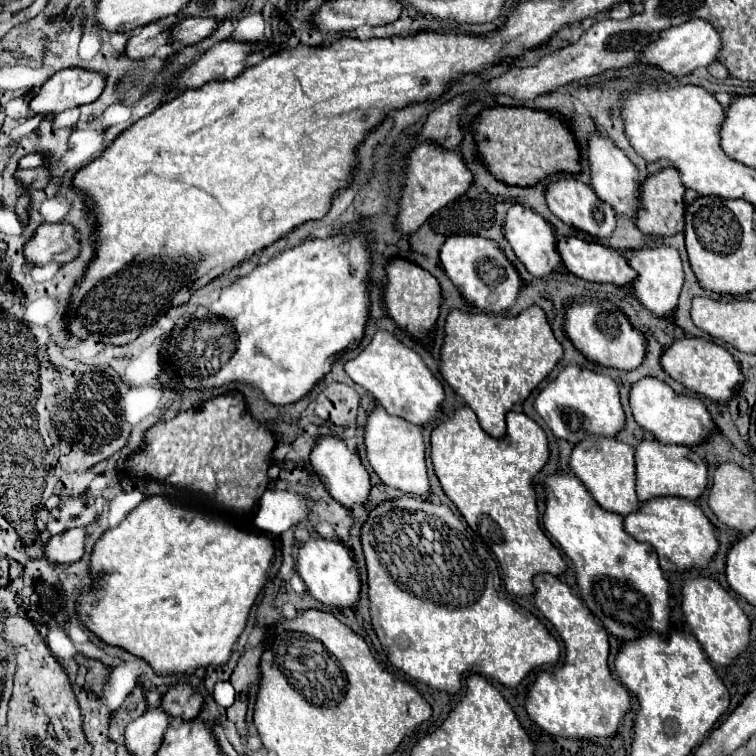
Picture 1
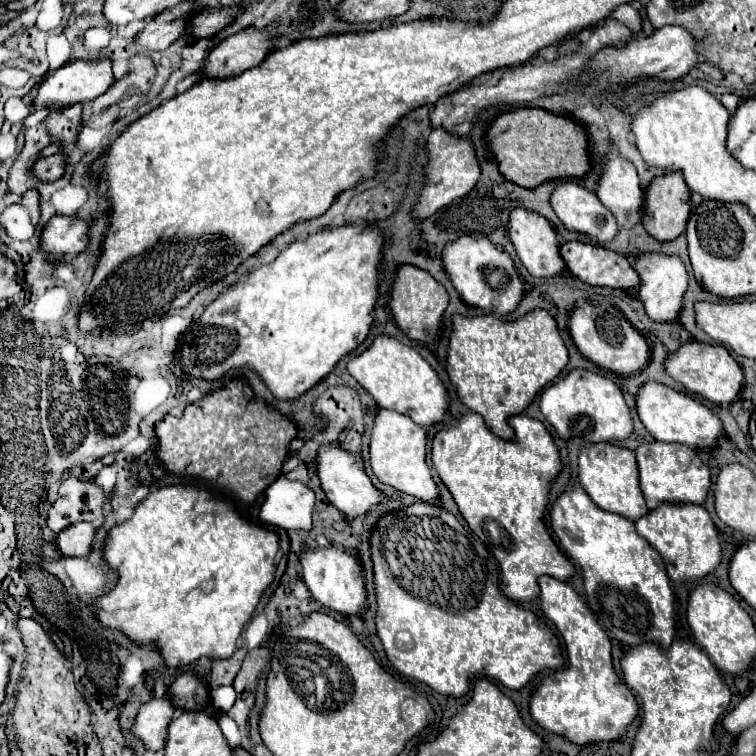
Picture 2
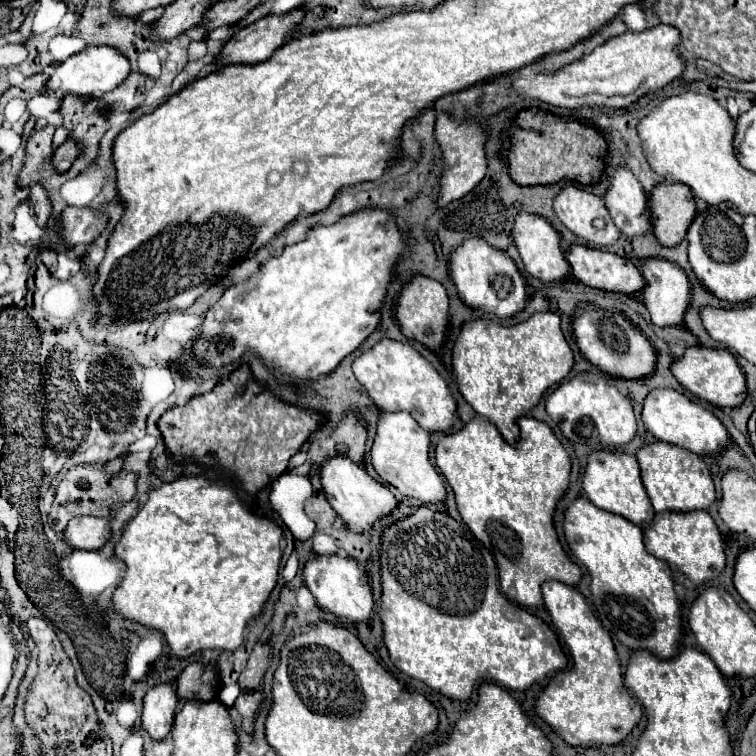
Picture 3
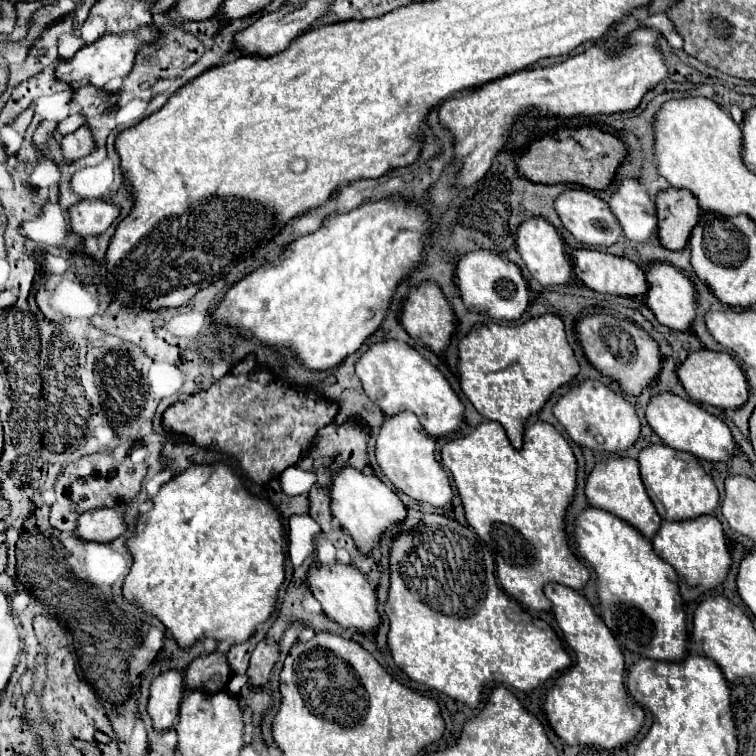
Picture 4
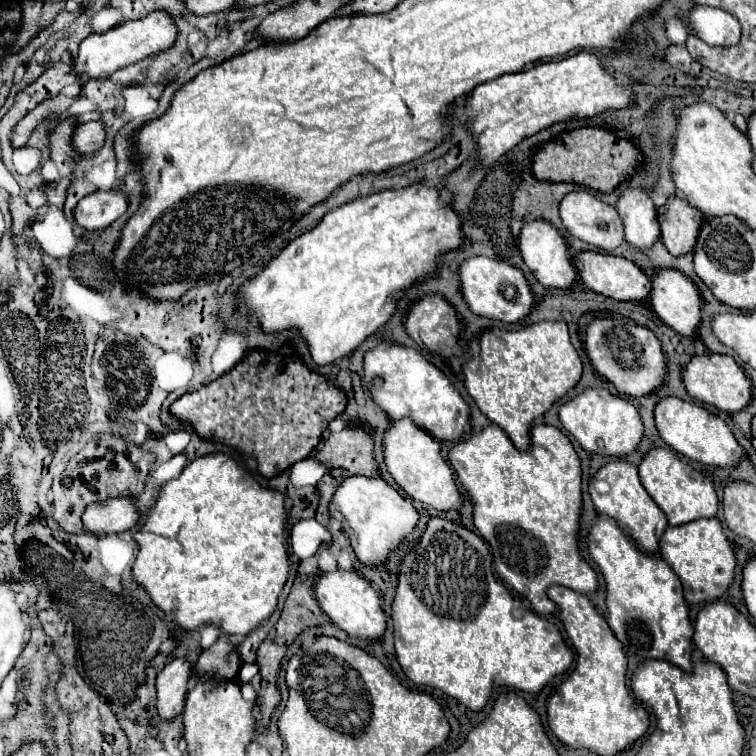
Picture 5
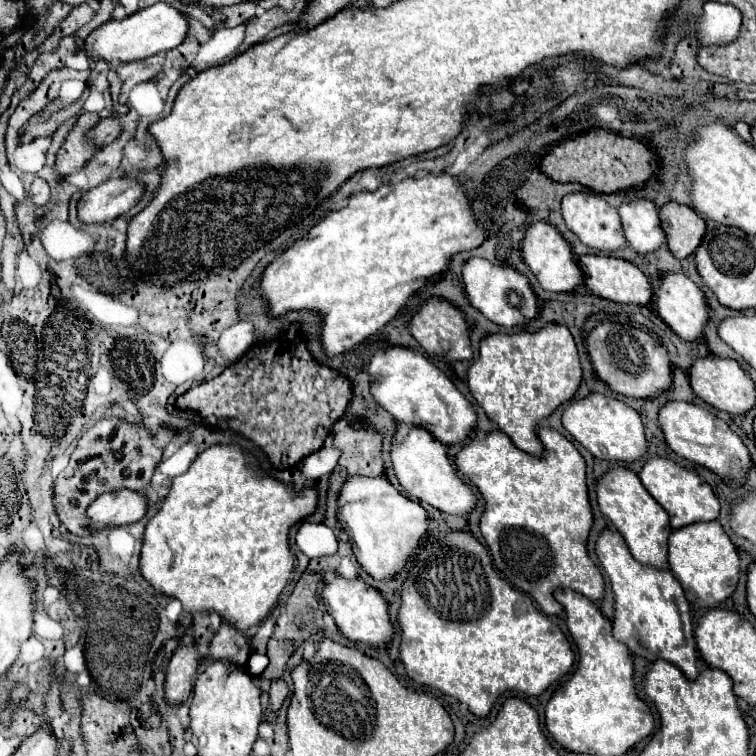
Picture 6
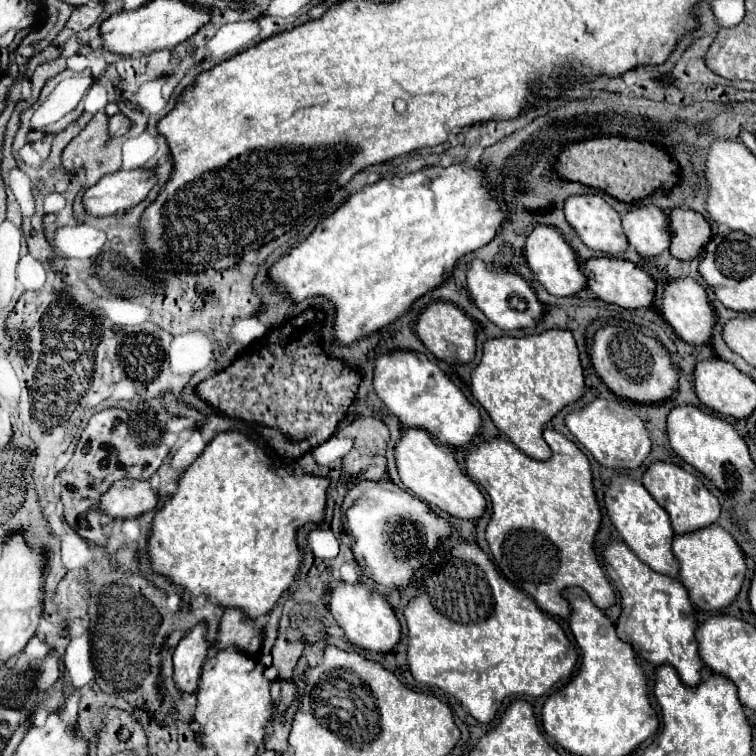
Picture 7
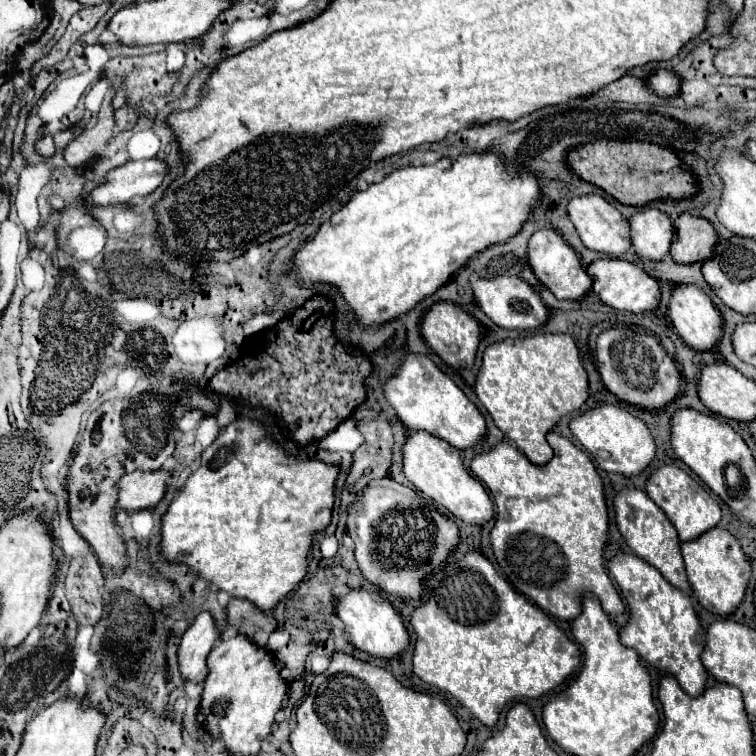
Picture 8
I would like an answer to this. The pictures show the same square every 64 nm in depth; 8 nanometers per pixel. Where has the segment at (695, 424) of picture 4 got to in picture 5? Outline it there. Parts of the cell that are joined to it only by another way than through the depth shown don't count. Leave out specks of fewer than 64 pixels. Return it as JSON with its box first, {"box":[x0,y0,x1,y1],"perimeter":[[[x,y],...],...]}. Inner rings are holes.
{"box":[654,396,744,468],"perimeter":[[[666,396],[654,406],[654,422],[656,422],[660,438],[672,450],[680,452],[682,456],[686,456],[690,460],[710,464],[710,466],[720,466],[720,468],[732,468],[744,456],[742,446],[736,442],[736,438],[734,438],[732,430],[726,426],[726,422],[722,418],[710,414],[708,410],[704,410],[698,404],[684,402],[674,396]]]}

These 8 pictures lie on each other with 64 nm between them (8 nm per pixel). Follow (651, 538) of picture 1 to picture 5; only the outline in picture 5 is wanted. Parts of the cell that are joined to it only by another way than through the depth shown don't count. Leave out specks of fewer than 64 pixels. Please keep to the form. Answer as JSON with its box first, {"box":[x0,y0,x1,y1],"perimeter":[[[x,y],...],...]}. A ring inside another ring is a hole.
{"box":[658,518,734,604],"perimeter":[[[700,518],[680,526],[668,526],[660,538],[658,550],[662,560],[668,562],[682,580],[684,598],[690,604],[702,604],[720,598],[734,578],[734,550],[724,536],[718,518]]]}

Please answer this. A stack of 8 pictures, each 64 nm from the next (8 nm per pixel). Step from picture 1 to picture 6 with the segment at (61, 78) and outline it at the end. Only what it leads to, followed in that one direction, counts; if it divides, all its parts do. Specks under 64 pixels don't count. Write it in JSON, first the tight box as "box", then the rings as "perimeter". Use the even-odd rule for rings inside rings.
{"box":[84,2,188,66],"perimeter":[[[158,2],[146,10],[140,10],[136,14],[130,14],[122,20],[106,22],[100,28],[96,28],[84,42],[84,52],[88,60],[94,62],[106,62],[108,66],[114,66],[116,62],[132,62],[132,60],[144,60],[160,52],[168,52],[176,48],[188,30],[188,20],[184,14],[174,10],[170,4]]]}

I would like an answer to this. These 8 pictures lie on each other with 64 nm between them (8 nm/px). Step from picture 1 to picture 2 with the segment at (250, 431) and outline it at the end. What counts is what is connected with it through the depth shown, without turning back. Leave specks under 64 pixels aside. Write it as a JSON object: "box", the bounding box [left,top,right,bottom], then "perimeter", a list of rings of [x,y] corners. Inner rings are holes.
{"box":[154,380,296,504],"perimeter":[[[232,380],[222,390],[216,390],[198,402],[188,404],[180,418],[166,416],[156,424],[154,432],[158,438],[156,460],[168,474],[208,482],[214,492],[234,500],[238,498],[242,504],[252,504],[262,494],[262,490],[266,490],[280,476],[280,468],[288,454],[288,442],[296,438],[296,426],[276,410],[268,408],[264,402],[254,400],[250,386],[242,380]]]}

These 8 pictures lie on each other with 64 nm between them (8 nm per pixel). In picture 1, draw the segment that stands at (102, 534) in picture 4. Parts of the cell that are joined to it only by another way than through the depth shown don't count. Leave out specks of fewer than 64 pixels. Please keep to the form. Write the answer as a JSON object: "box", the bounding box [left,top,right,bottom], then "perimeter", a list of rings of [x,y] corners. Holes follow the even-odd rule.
{"box":[44,528,84,564],"perimeter":[[[74,528],[52,536],[44,546],[44,558],[50,564],[74,564],[84,554],[84,528]]]}

